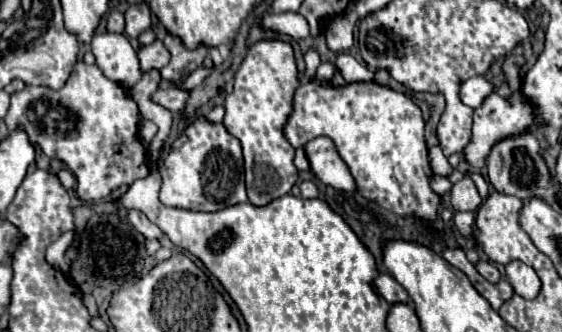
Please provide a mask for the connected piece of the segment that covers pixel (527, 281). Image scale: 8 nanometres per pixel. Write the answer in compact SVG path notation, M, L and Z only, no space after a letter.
M511 261L505 265L505 275L517 295L521 295L523 299L537 297L537 293L541 289L541 281L529 265L525 265L521 261Z

